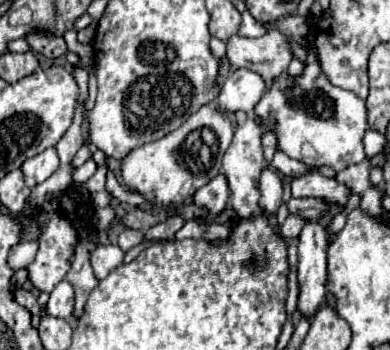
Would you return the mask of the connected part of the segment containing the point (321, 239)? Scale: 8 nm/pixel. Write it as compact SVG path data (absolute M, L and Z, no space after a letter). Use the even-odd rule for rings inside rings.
M308 220L298 244L298 312L304 318L312 318L326 300L326 248L324 226Z

